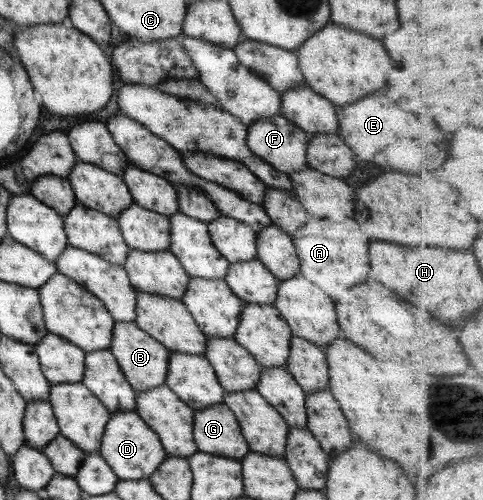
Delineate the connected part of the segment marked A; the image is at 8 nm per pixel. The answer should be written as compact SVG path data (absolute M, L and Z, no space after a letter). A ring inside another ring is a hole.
M307 215L308 220L291 239L299 260L299 274L317 286L332 301L336 300L343 290L348 290L366 280L368 274L368 244L380 242L364 236L354 218L344 222L344 244L342 244L342 224L327 218L316 218ZM342 246L344 246L344 264L342 264ZM358 246L358 252L352 250Z

